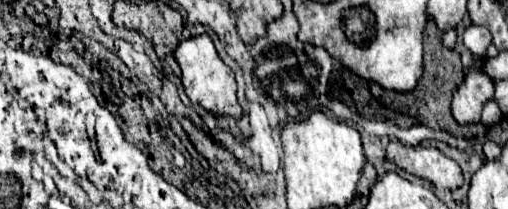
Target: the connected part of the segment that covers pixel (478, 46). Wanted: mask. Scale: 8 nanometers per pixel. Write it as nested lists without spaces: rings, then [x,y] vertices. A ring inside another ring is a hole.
[[[471,27],[463,33],[463,41],[475,57],[485,57],[491,45],[491,33],[487,27]]]

